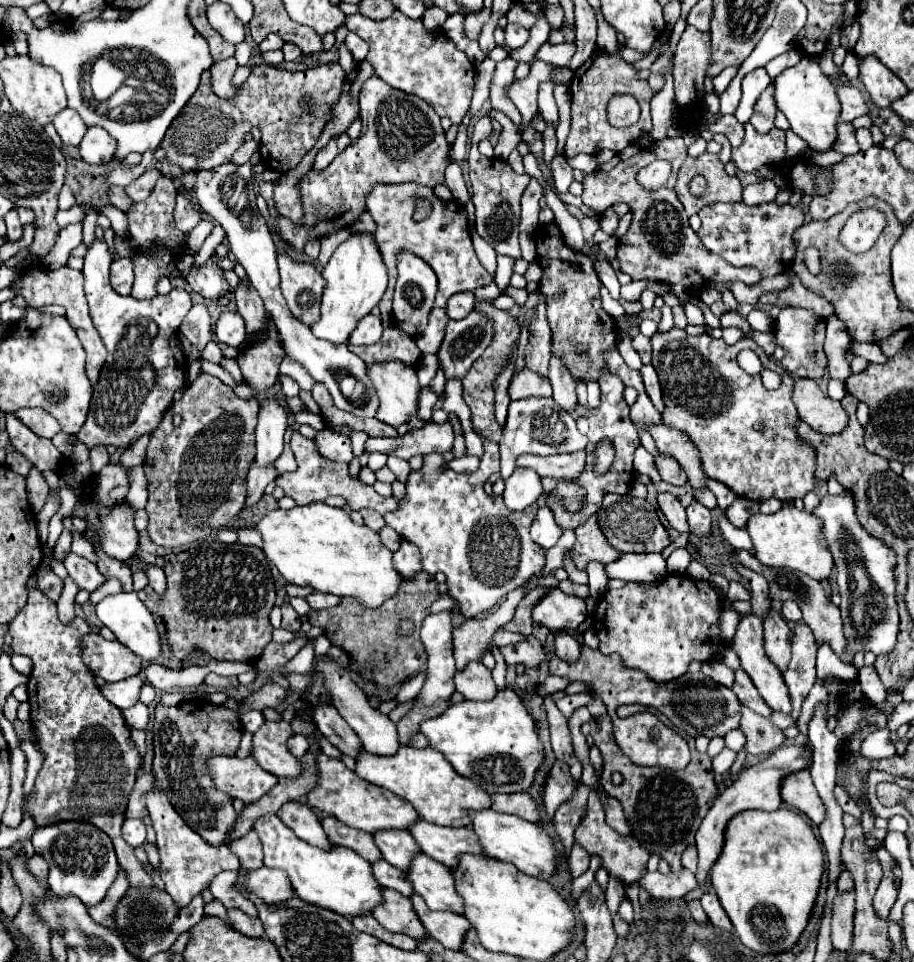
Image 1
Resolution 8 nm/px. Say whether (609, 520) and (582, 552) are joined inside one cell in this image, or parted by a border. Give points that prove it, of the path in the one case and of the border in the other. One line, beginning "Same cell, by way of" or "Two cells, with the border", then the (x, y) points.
Two cells, with the border (595, 515), (597, 516), (597, 523), (599, 524), (600, 530), (604, 533), (606, 540), (612, 545), (612, 548), (615, 548), (618, 552), (621, 553)

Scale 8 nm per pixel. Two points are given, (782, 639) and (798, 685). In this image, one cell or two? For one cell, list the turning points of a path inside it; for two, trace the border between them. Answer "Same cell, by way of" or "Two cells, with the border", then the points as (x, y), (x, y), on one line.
Two cells, with the border (783, 673), (785, 672), (785, 669), (788, 669), (788, 664), (791, 660), (791, 647), (793, 636), (791, 627), (792, 624)

